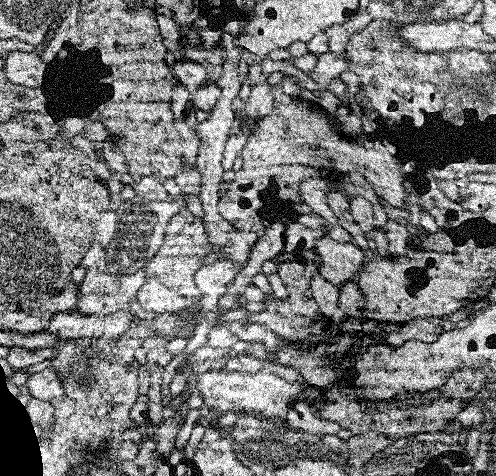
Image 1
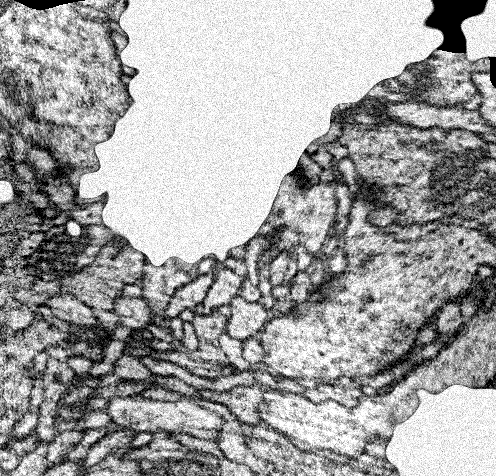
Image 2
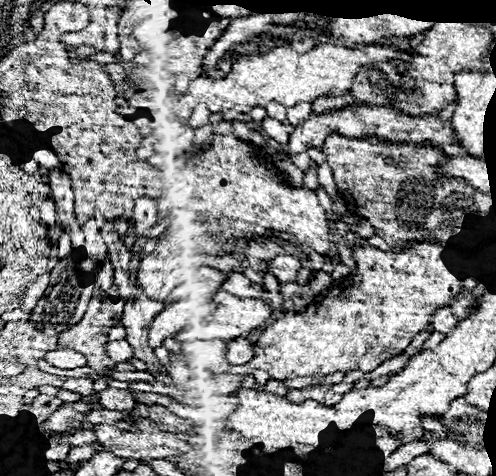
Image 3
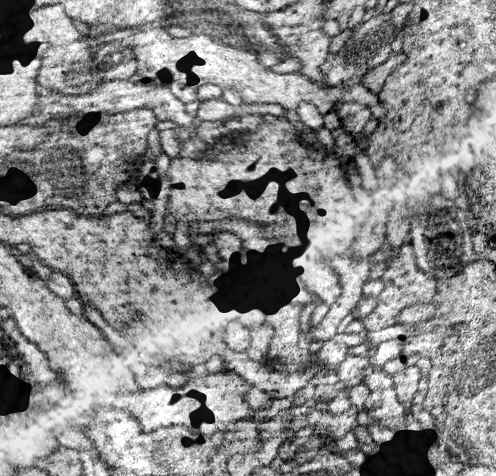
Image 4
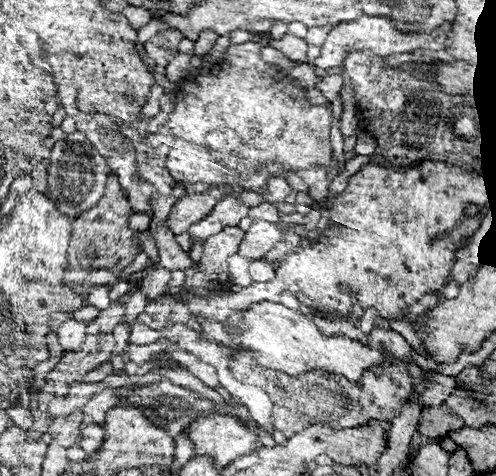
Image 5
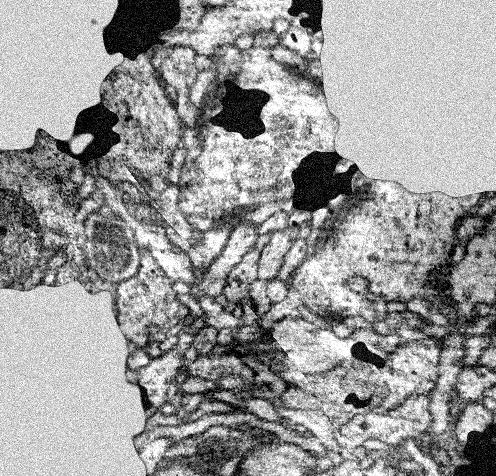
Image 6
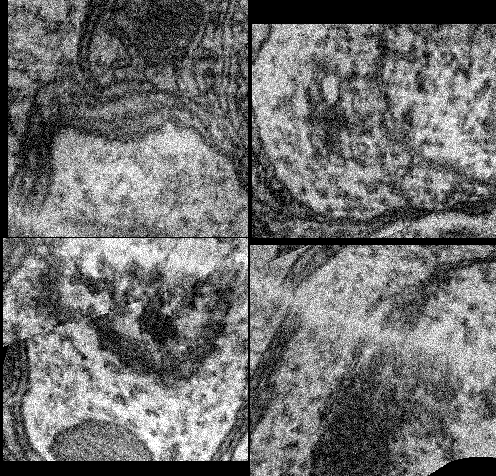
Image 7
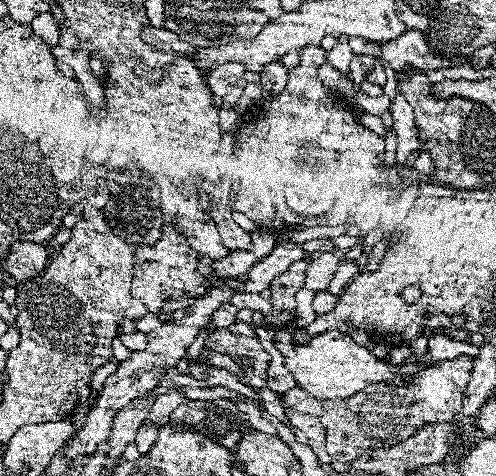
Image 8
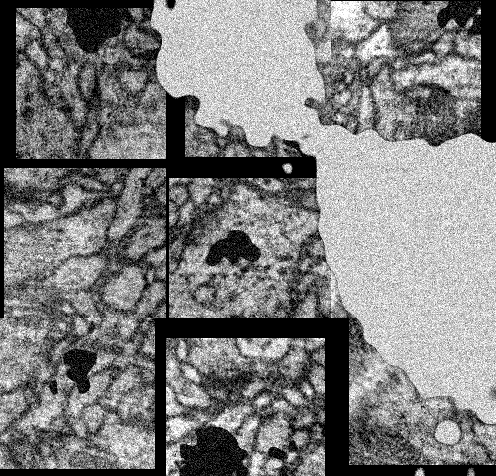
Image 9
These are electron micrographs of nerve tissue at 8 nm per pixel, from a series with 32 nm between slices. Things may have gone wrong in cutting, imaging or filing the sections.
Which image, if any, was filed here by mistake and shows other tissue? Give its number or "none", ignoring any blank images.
7

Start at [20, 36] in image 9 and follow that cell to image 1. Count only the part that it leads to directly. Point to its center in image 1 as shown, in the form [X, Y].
[25, 69]

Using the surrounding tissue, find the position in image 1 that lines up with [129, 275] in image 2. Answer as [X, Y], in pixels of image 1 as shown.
[200, 249]

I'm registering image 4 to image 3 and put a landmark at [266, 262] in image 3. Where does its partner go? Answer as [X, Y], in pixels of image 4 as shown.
[244, 240]

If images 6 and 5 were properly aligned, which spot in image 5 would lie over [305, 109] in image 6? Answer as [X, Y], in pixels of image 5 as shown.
[283, 112]

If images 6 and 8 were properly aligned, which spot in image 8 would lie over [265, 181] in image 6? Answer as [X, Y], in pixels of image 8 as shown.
[313, 205]

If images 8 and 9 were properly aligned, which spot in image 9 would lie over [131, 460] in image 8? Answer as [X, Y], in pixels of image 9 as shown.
[81, 440]

